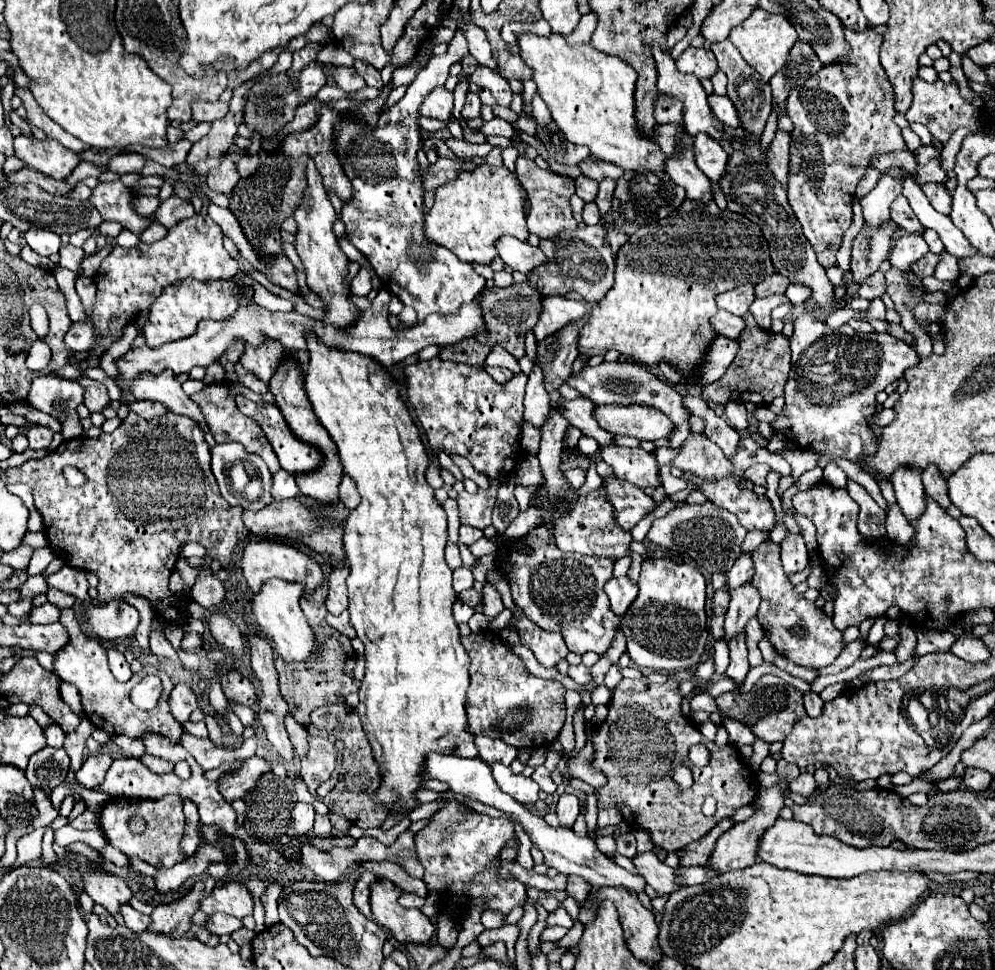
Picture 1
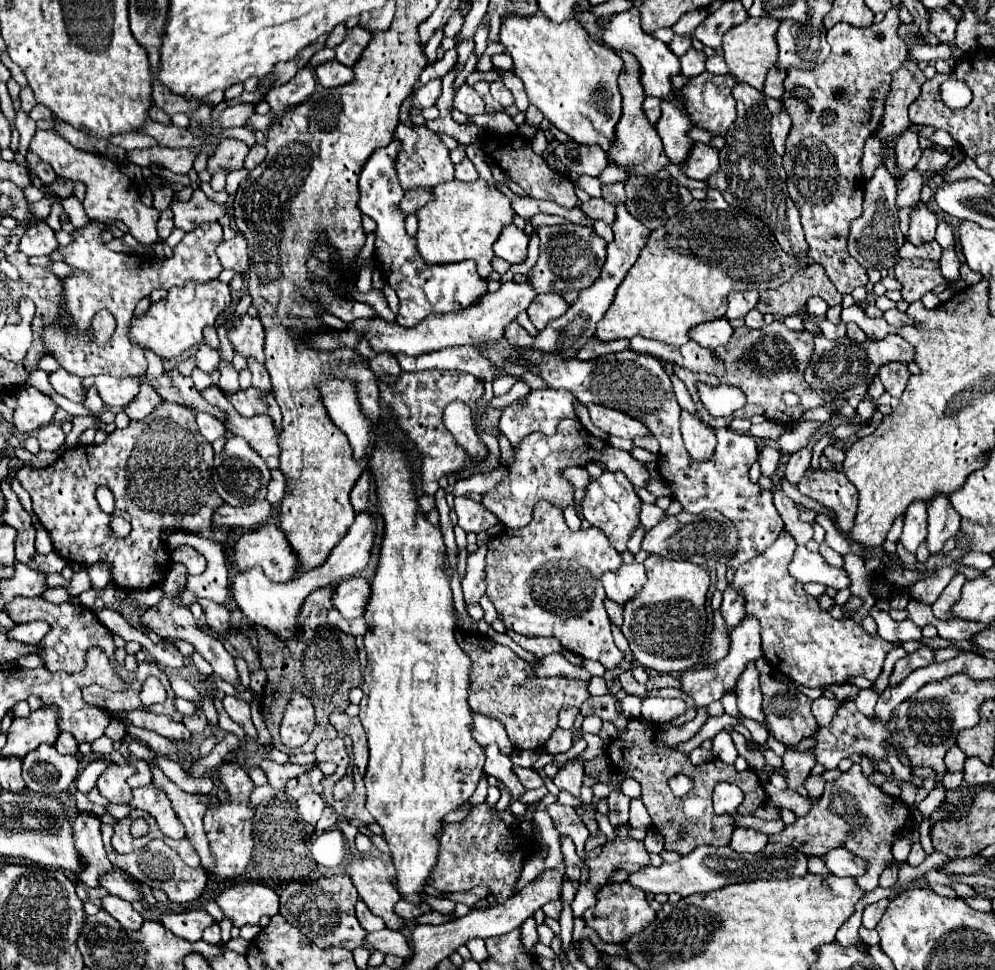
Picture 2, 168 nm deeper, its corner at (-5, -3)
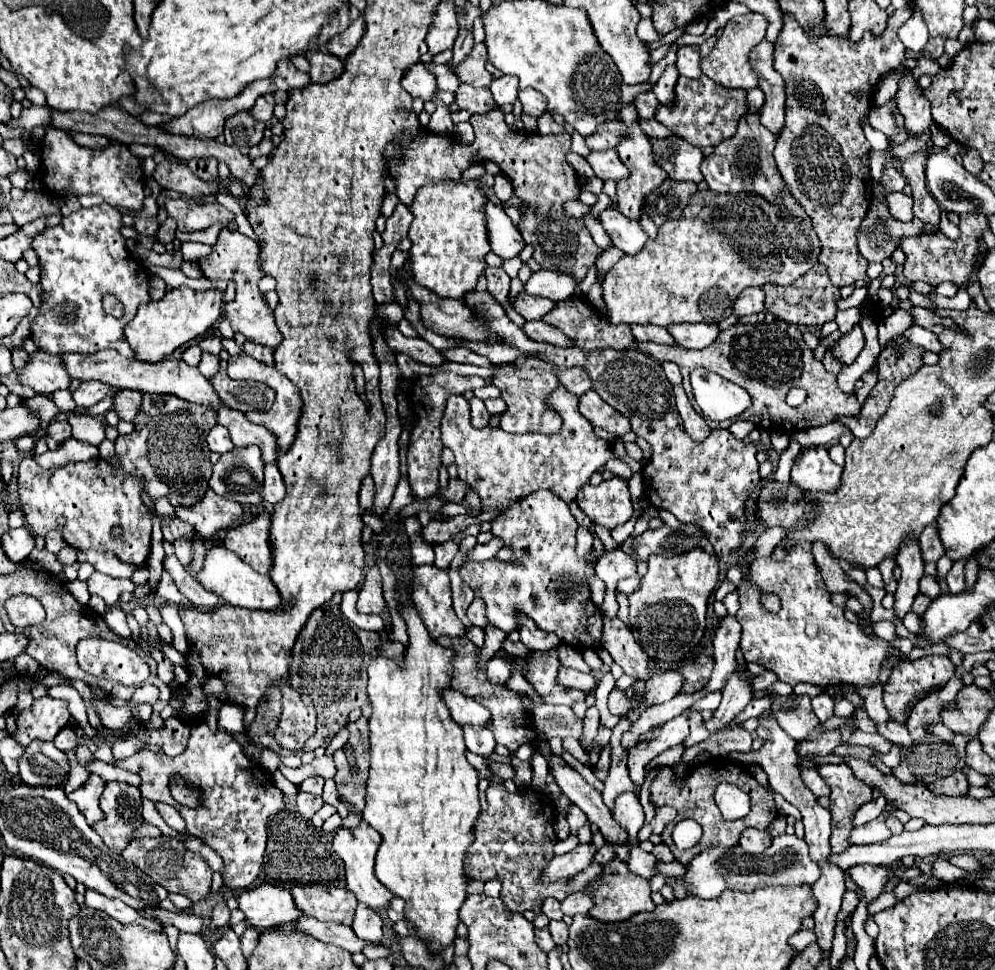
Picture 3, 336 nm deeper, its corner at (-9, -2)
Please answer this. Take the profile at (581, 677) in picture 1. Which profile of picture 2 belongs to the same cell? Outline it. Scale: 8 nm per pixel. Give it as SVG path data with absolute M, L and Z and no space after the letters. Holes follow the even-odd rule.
M552 654L550 658L542 658L542 664L534 668L538 674L544 676L564 676L572 680L590 680L592 676L584 666L570 664L562 654Z

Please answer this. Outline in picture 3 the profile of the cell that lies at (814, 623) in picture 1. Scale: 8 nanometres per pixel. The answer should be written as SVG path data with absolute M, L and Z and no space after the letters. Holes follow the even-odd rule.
M798 545L798 549L790 549L786 555L786 561L770 561L770 557L756 559L750 565L750 581L742 581L738 587L740 593L740 611L736 613L738 623L742 625L742 641L740 647L744 651L744 659L748 663L758 663L764 669L772 671L778 681L784 681L788 685L796 683L810 683L820 687L832 687L832 685L860 685L860 687L872 687L878 681L878 673L882 667L884 657L896 647L902 653L912 651L910 639L896 639L894 643L888 643L880 637L868 637L860 625L850 623L844 617L842 607L836 607L830 601L830 591L822 581L822 575L814 563L812 557L812 545ZM758 593L776 593L782 601L782 607L778 613L762 613L762 605L758 605Z

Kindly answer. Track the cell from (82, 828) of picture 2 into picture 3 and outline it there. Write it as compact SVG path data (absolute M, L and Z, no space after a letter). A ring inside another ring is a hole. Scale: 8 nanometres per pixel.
M92 773L88 777L88 781L80 789L68 793L68 797L78 805L80 813L86 817L88 825L94 825L94 821L102 819L102 811L100 811L98 799L100 799L104 787L106 787L106 781L100 775Z

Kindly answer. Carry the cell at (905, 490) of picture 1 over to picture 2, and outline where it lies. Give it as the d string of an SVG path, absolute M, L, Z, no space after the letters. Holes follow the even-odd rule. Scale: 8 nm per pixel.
M912 502L906 510L904 532L900 536L904 548L908 552L916 552L918 544L926 538L926 502Z

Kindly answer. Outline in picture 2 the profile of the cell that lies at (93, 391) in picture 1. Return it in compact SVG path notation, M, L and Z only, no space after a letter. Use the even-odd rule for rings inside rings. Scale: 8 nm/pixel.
M64 368L56 370L54 374L50 374L50 382L54 386L54 390L58 394L62 394L64 398L76 402L76 404L84 404L86 402L86 390L82 386L82 378L76 374L66 372Z

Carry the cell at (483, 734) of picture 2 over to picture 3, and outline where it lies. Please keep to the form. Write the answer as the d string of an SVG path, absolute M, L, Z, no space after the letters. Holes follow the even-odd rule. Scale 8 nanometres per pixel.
M444 689L442 699L446 703L446 707L450 709L450 715L456 723L460 725L482 725L486 727L486 721L490 719L490 711L482 705L478 705L476 701L470 701L468 697L464 697L462 693L454 691L454 689Z

